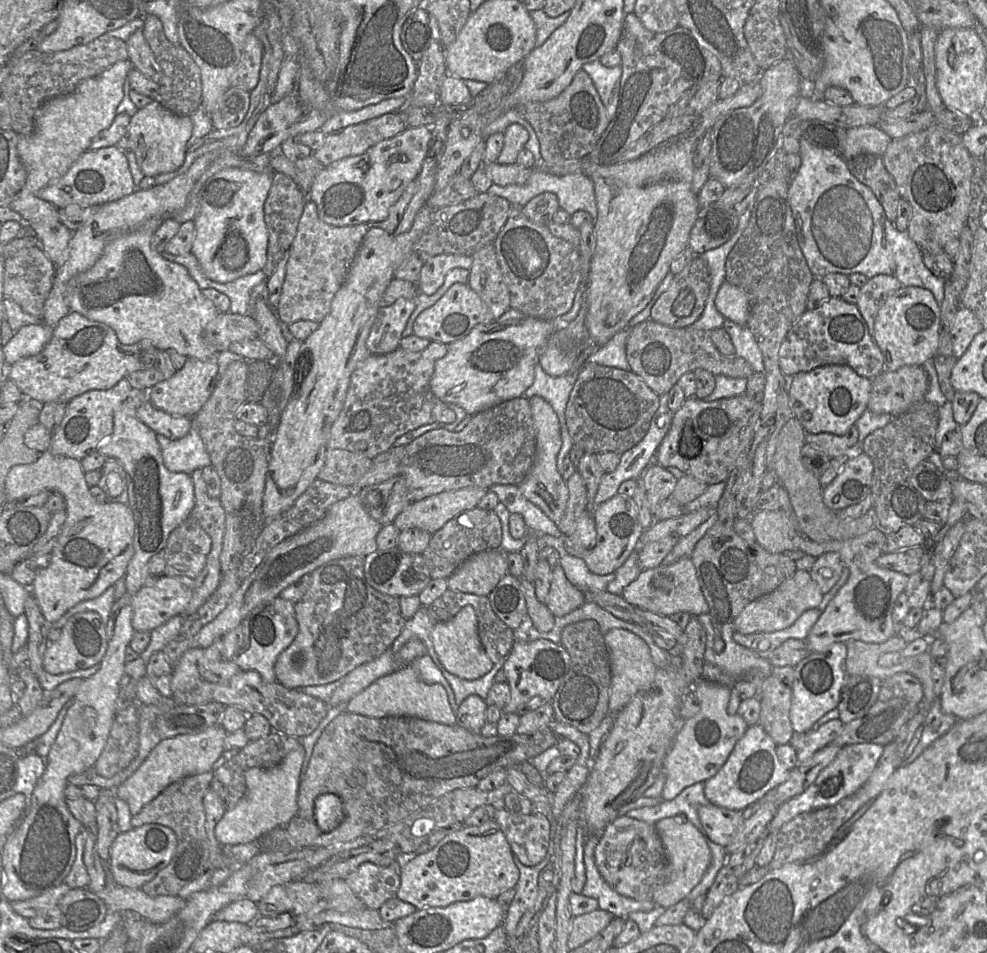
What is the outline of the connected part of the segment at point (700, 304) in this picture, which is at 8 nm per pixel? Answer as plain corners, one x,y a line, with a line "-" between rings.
696,255
678,274
653,305
650,319
670,328
686,328
702,315
710,290
710,272
704,259

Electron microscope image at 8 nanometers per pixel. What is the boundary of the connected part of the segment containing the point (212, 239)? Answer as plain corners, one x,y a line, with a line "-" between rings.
225,168
212,175
199,192
192,253
207,278
219,283
232,282
262,270
267,260
268,231
264,204
274,171

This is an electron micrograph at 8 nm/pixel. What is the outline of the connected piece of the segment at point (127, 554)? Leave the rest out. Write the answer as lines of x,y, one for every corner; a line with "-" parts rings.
48,450
32,464
12,467
5,480
7,503
45,490
60,493
66,500
67,518
51,552
50,564
30,587
49,624
78,603
99,597
124,578
134,556
135,520
131,508
122,503
97,502
90,494
85,474
80,460
56,456

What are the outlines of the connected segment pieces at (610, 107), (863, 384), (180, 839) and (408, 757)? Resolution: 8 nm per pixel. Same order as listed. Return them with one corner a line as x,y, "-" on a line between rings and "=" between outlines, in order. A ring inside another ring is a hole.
599,60
583,64
584,70
592,79
600,100
606,108
609,120
614,116
621,85
622,68
620,65
607,67
=
825,365
807,372
800,372
789,378
787,393
794,417
801,423
806,433
831,433
844,435
867,409
871,379
858,375
848,365
=
213,772
184,777
168,785
147,803
138,814
131,817
132,828
157,823
170,828
176,835
177,847
169,864
161,869
152,880
142,885
141,890
150,897
175,896
179,890
207,871
209,847
205,830
203,797
210,788
=
343,712
323,731
317,740
305,775
300,781
297,812
286,825
287,832
300,847
321,847
348,844
361,836
370,836
421,811
441,796
457,789
475,788
489,773
522,762
530,762
561,739
552,726
530,734
484,737
459,724
453,726
410,716
368,717
-
324,793
337,794
342,802
344,818
332,831
322,831
315,821
314,803

